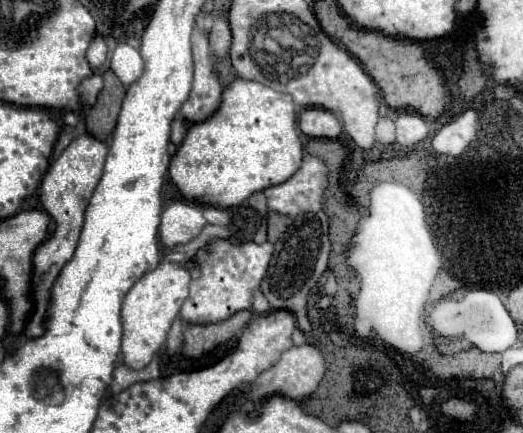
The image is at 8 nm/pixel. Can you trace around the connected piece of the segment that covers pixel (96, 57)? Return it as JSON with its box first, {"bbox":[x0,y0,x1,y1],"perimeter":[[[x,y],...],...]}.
{"bbox":[87,35,107,71],"perimeter":[[[97,35],[97,37],[91,41],[89,49],[87,49],[87,61],[89,61],[91,69],[97,71],[97,69],[105,63],[105,59],[107,59],[107,45],[105,45],[103,37]]]}

